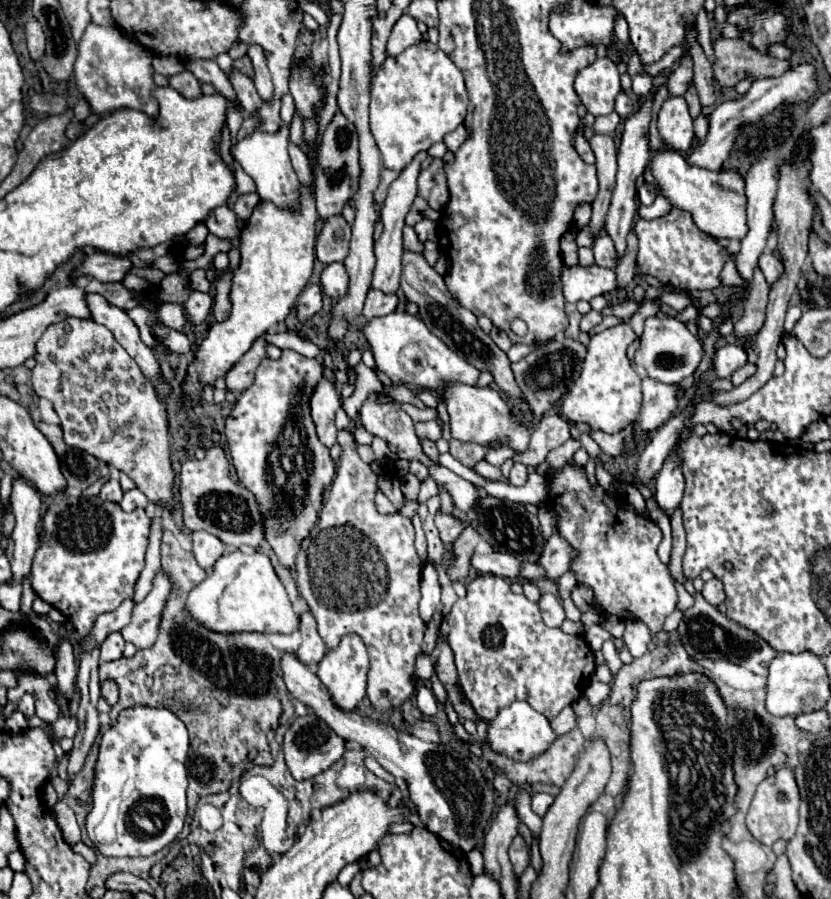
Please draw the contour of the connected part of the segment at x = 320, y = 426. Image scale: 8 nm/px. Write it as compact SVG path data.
M322 380L318 384L318 388L310 398L310 406L320 442L332 448L336 444L336 434L338 434L338 428L334 426L334 412L340 408L340 396L330 380Z

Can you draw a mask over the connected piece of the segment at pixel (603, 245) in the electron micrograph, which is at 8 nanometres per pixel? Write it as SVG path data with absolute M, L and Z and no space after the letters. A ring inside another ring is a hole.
M600 234L592 246L594 250L594 258L596 264L602 268L616 268L618 266L618 256L616 256L616 248L612 244L612 238L608 234Z

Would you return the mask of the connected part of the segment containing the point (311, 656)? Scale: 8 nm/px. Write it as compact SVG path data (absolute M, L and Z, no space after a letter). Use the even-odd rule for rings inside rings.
M304 612L300 616L300 634L302 634L302 644L298 648L298 660L304 664L310 662L320 662L326 654L326 644L320 638L318 630L316 630L316 620L310 612Z

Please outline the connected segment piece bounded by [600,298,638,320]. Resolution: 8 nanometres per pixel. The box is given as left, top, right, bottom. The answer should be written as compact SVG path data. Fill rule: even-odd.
M628 298L626 302L622 302L622 304L608 304L600 314L602 316L616 316L616 318L622 318L622 320L626 320L626 318L630 318L634 312L636 312L636 302L634 302L634 298Z

